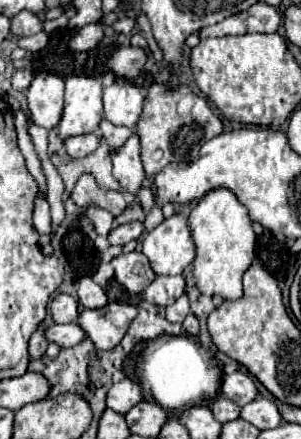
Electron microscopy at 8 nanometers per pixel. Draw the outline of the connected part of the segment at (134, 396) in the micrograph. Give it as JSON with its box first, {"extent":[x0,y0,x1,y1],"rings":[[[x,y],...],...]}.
{"extent":[107,379,143,415],"rings":[[[125,379],[121,383],[115,383],[109,393],[107,393],[107,407],[121,413],[121,415],[127,415],[139,401],[143,399],[141,395],[141,387],[131,381],[131,379]]]}

